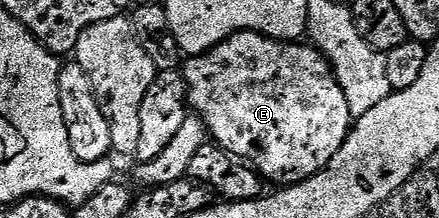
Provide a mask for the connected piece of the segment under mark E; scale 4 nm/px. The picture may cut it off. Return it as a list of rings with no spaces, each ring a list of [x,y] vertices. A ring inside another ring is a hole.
[[[235,32],[227,40],[221,41],[216,48],[210,48],[201,56],[192,56],[181,68],[185,82],[187,83],[187,103],[190,111],[202,120],[207,128],[208,137],[226,152],[232,152],[234,156],[240,156],[246,160],[268,185],[290,186],[300,184],[311,176],[317,175],[326,168],[333,154],[341,150],[347,133],[353,127],[353,117],[350,114],[349,105],[345,100],[345,92],[338,84],[338,78],[331,68],[330,62],[319,50],[307,42],[284,42],[274,40],[271,36],[263,36],[260,32]]]

